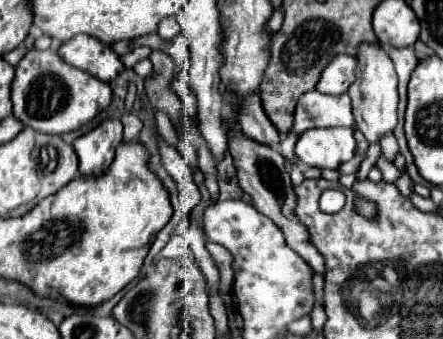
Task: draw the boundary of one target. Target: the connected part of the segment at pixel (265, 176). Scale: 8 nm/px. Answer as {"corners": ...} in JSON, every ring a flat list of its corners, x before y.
{"corners":[[230,128,228,130,228,148,234,156,234,162,236,162,236,168,238,168,238,180,240,180,240,186,246,194,252,196,252,204,254,208,264,214,266,218,270,218,284,234,286,238,286,244,298,252,310,266,316,274,324,276,324,256,316,250,316,246,312,246,312,240,308,238,308,230,304,230,304,224,300,222,300,218,296,218,296,192,294,192,294,186,292,186,292,180,290,180,290,172,288,172,288,166,286,166,286,160,284,156,270,148,270,146,260,146,252,140,248,140,238,128]]}

